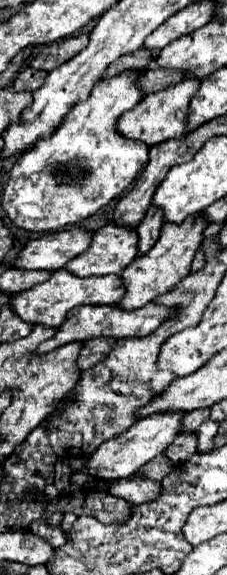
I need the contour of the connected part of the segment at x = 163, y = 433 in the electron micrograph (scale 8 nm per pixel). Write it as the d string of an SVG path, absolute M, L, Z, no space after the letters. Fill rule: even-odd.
M162 411L162 413L154 413L150 417L144 417L142 421L136 421L136 425L132 425L132 429L124 431L124 435L112 439L112 441L106 441L104 445L100 445L100 449L96 449L96 453L92 453L92 457L88 461L88 473L92 477L100 477L100 479L130 477L142 465L146 465L156 455L166 451L166 447L182 431L184 415L186 415L184 411Z

